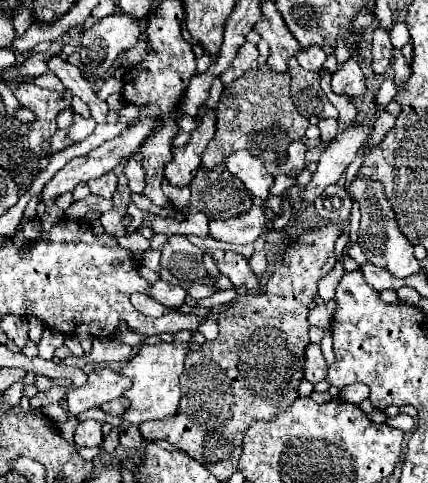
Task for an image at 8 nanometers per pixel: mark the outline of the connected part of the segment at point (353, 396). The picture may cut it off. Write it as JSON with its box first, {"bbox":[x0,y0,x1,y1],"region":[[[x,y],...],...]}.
{"bbox":[340,384,368,404],"region":[[[354,384],[350,388],[344,388],[340,398],[346,400],[346,402],[350,402],[350,404],[360,404],[362,400],[368,398],[368,386],[366,384]]]}

